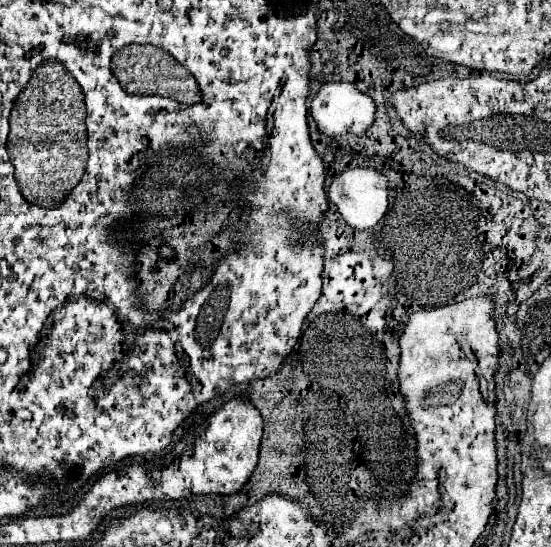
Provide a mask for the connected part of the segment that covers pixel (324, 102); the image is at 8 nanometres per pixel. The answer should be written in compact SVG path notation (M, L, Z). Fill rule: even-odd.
M328 82L328 84L321 86L313 98L310 112L318 130L325 135L334 137L342 135L341 129L347 130L351 134L366 132L374 123L376 106L374 106L370 96L356 90L353 84L348 84L348 82Z

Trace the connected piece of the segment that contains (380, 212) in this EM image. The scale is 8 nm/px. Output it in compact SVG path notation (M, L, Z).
M357 167L338 174L331 183L327 197L336 204L346 223L359 230L369 229L378 224L378 220L386 214L388 208L388 186L386 176L378 174L370 167Z

